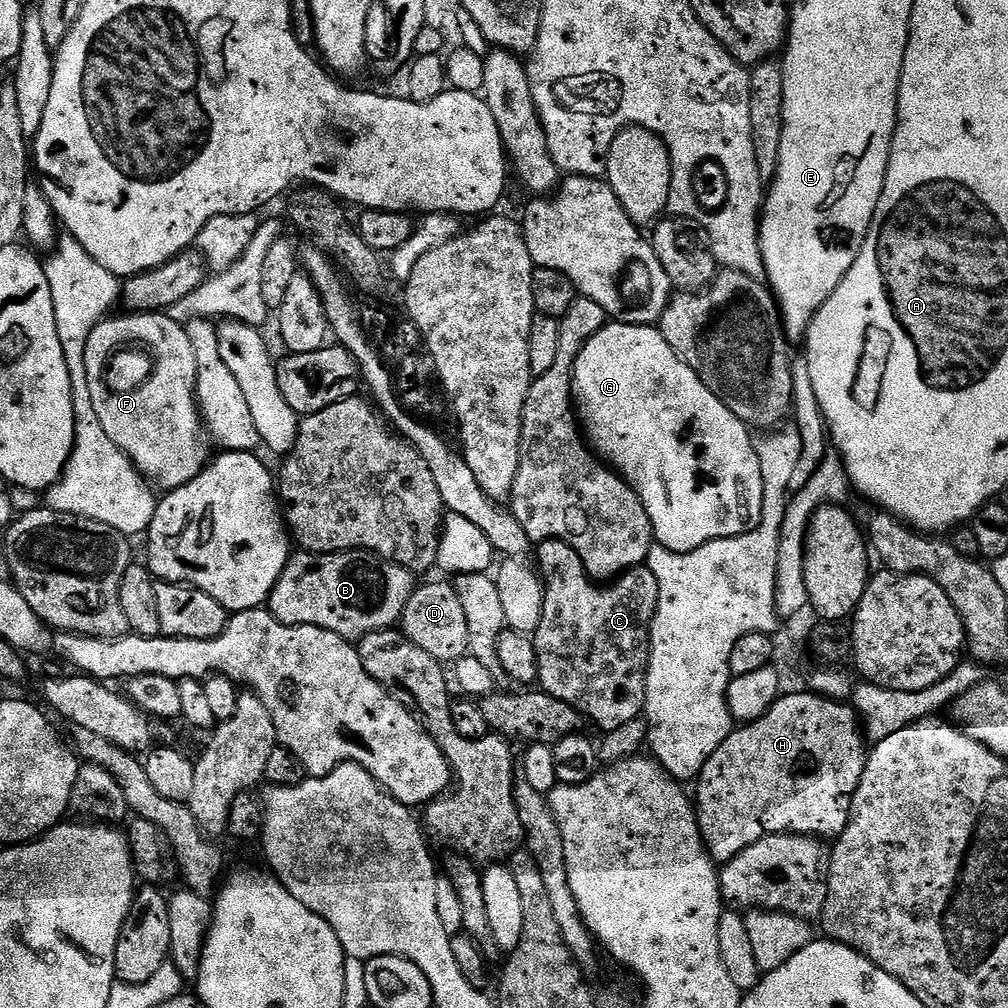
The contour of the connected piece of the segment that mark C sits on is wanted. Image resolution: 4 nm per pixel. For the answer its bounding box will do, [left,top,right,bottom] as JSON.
[534,540,658,732]

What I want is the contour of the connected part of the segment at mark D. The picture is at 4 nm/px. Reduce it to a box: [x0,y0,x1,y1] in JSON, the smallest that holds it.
[402,581,469,662]

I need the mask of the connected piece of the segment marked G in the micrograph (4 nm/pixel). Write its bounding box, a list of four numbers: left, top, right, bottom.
[572,322,762,551]

